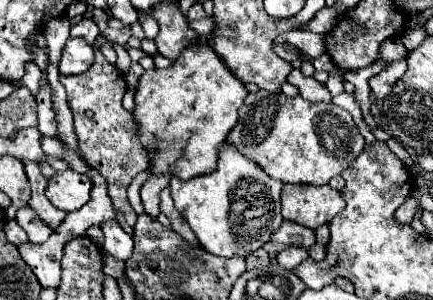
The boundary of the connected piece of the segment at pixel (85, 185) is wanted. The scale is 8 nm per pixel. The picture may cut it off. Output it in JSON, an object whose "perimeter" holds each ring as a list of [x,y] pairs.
{"perimeter":[[[65,169],[49,177],[45,195],[53,205],[69,213],[81,209],[81,205],[89,201],[89,191],[91,191],[91,181],[87,175],[81,175],[73,169]]]}

